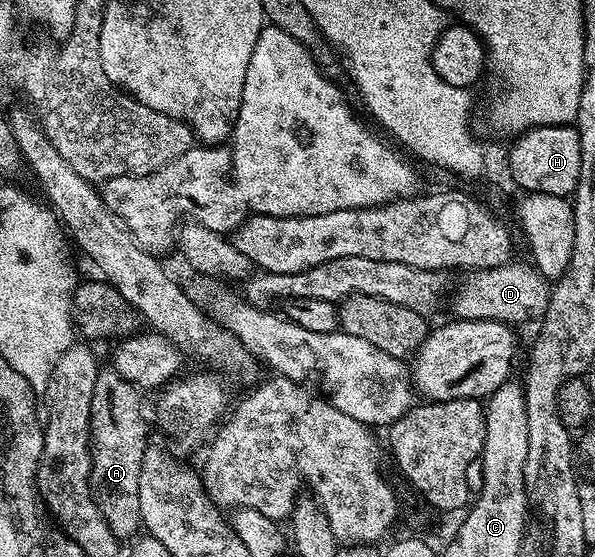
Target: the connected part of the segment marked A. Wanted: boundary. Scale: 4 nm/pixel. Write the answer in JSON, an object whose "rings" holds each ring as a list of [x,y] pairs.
{"rings":[[[113,369],[99,370],[96,389],[92,389],[90,418],[90,493],[108,527],[120,541],[139,534],[140,465],[148,446],[146,415],[142,412],[143,392],[134,387]]]}

